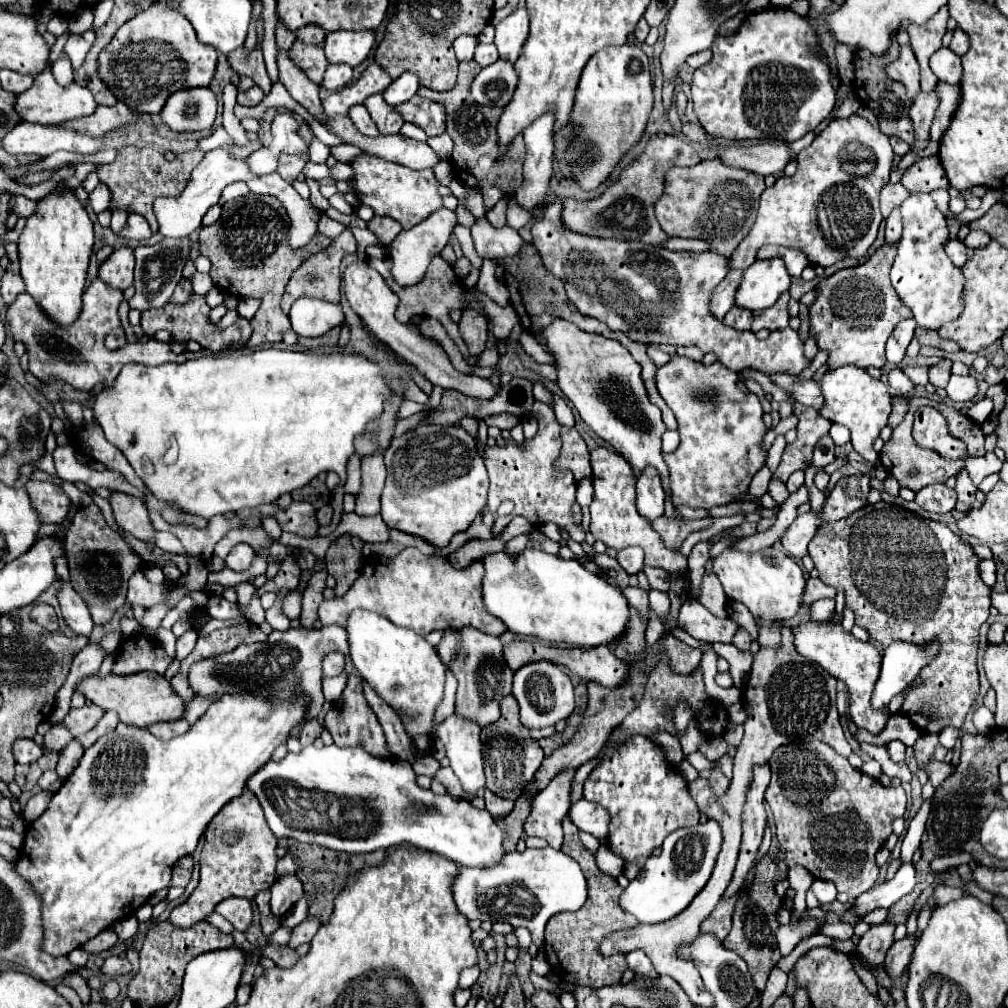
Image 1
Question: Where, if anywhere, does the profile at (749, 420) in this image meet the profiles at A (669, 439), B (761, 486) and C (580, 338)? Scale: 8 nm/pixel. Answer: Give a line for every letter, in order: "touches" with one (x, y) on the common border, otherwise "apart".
A: touches (678, 443)
B: touches (753, 476)
C: touches (668, 471)

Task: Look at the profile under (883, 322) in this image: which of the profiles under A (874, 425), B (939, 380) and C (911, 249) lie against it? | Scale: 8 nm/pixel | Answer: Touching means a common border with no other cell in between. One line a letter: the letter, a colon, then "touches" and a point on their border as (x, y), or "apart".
A: touches (848, 364)
B: apart
C: touches (895, 288)

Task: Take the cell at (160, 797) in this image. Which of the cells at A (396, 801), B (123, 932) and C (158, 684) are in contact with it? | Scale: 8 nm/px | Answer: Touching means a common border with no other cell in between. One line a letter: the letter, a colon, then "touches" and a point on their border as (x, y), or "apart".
A: touches (255, 770)
B: touches (121, 919)
C: touches (133, 725)

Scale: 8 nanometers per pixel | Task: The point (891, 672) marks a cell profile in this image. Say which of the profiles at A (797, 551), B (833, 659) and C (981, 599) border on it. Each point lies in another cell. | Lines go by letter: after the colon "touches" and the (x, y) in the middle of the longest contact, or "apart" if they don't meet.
A: apart
B: touches (875, 684)
C: touches (917, 645)

